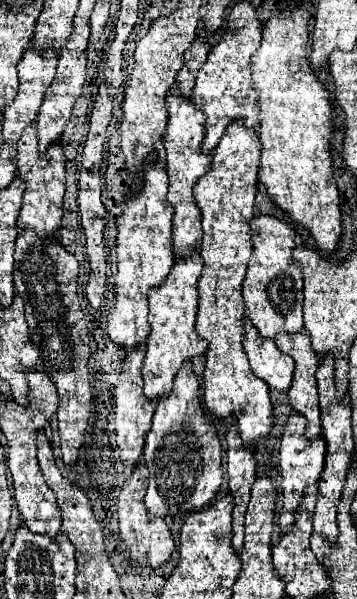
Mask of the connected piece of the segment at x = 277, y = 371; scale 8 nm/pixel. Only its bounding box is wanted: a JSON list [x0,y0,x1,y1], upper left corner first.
[244,318,294,390]

